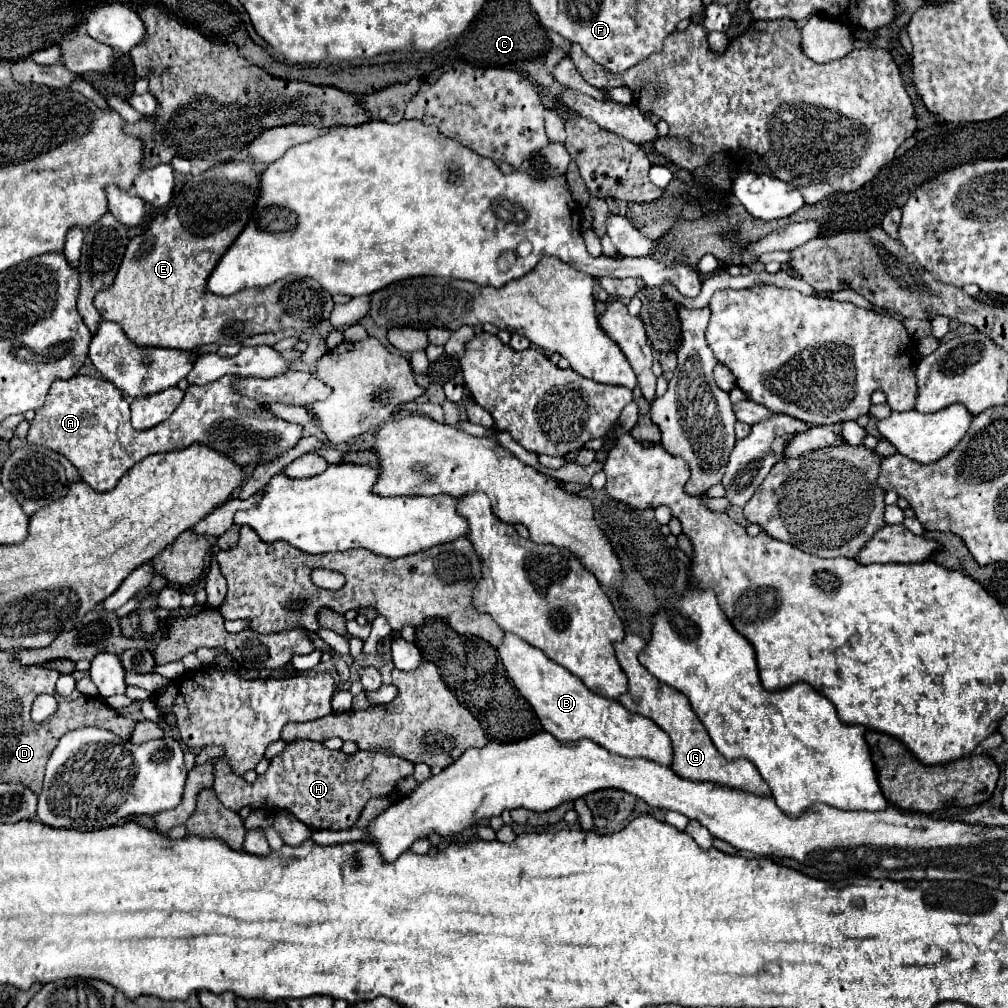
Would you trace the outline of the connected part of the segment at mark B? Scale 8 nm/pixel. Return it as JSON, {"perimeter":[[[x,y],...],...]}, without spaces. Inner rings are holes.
{"perimeter":[[[506,634],[504,644],[498,648],[498,654],[502,654],[500,660],[506,668],[508,678],[516,684],[518,692],[530,702],[544,730],[556,736],[558,740],[574,742],[580,738],[588,738],[612,754],[624,758],[648,758],[656,764],[668,768],[672,766],[674,752],[670,738],[650,718],[628,712],[616,700],[592,694],[578,676],[552,662],[540,648],[530,646],[518,636]]]}

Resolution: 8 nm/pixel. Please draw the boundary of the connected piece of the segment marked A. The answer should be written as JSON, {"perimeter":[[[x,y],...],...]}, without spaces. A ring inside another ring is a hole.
{"perimeter":[[[226,374],[216,382],[204,386],[188,386],[180,406],[172,416],[152,430],[134,430],[130,426],[130,406],[118,388],[106,384],[102,378],[74,376],[72,380],[54,380],[46,396],[46,404],[36,410],[30,422],[28,442],[66,456],[96,492],[110,492],[120,476],[136,462],[150,454],[182,450],[188,444],[204,444],[222,456],[228,456],[242,468],[254,464],[268,464],[294,448],[302,438],[300,424],[286,424],[286,430],[274,432],[276,426],[266,422],[280,422],[272,412],[264,410],[252,398],[234,390],[236,376]]]}

